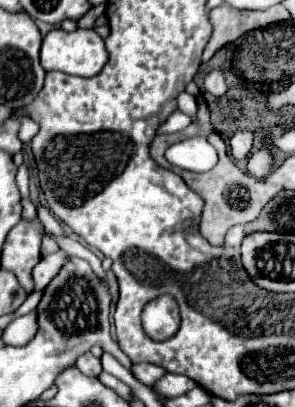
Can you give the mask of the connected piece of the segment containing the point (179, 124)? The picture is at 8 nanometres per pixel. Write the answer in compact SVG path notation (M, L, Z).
M176 110L176 112L172 112L172 114L168 116L168 120L158 128L158 134L172 134L172 132L180 132L180 130L184 130L190 122L192 122L192 120L190 120L190 116L186 116L186 114L182 114L180 110Z

